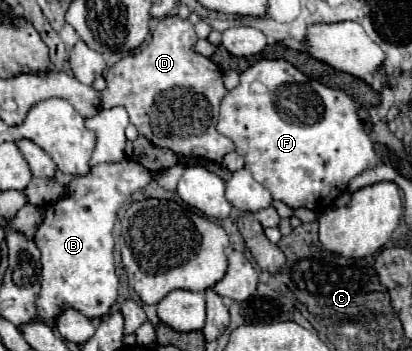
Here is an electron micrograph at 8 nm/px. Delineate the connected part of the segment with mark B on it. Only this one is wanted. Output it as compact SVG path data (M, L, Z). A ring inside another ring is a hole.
M124 159L118 163L102 163L94 165L88 175L82 175L66 185L66 197L52 201L44 209L44 219L34 235L34 243L40 249L40 263L42 263L42 291L36 297L38 317L56 329L56 317L62 313L62 305L76 309L88 319L100 319L108 315L110 307L118 299L118 277L114 269L114 239L112 229L116 223L118 209L134 195L134 191L144 189L152 181L152 173L136 161Z

